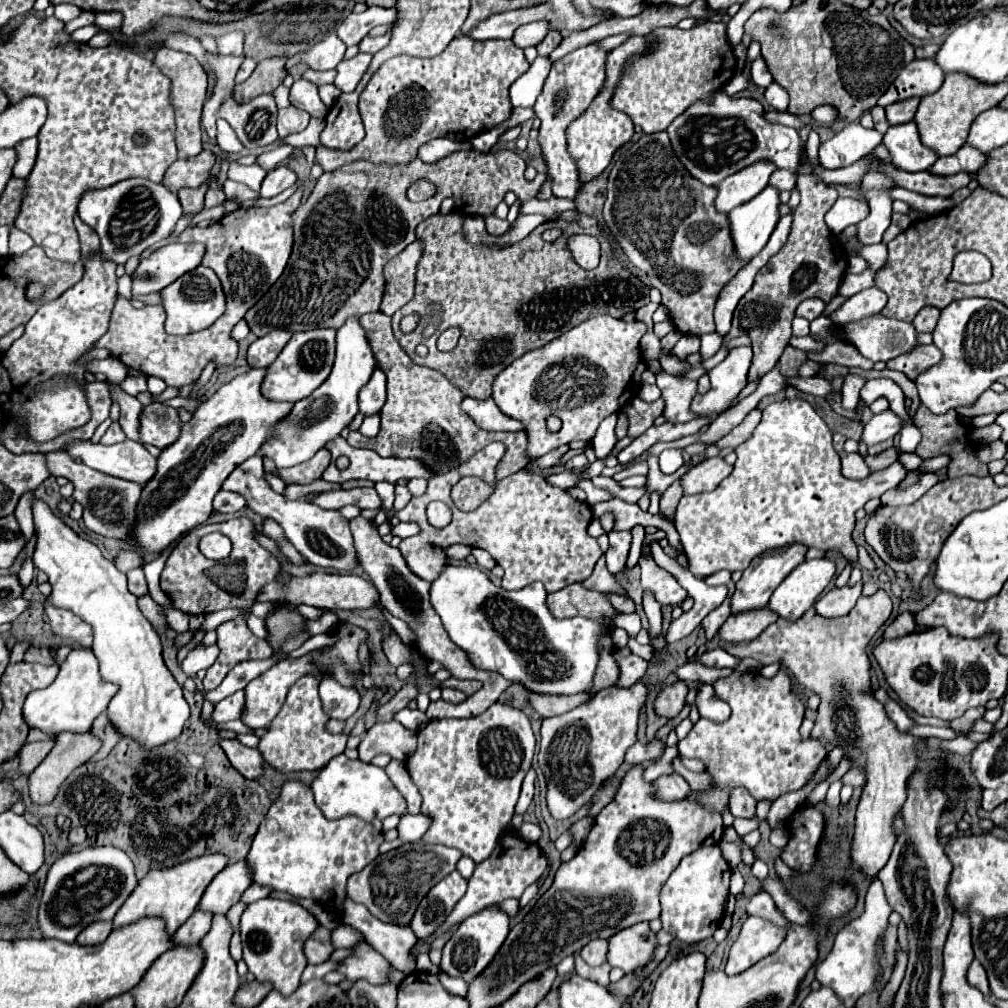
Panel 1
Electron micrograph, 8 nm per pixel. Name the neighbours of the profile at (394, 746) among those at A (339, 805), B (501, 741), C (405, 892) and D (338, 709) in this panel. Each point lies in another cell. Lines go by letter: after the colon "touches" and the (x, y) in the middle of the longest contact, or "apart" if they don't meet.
A: touches (364, 760)
B: touches (413, 749)
C: apart
D: apart

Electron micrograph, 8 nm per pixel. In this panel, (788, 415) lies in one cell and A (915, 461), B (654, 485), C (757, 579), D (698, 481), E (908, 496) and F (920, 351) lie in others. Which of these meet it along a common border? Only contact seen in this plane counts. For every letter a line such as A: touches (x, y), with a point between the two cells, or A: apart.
A: touches (903, 465)
B: touches (668, 487)
C: touches (774, 549)
D: touches (705, 491)
E: touches (887, 491)
F: apart

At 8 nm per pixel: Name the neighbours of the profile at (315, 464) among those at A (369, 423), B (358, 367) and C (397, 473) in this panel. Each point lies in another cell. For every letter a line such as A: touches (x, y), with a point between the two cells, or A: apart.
A: apart
B: touches (301, 461)
C: touches (330, 462)

